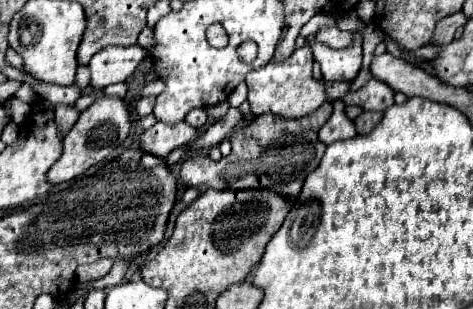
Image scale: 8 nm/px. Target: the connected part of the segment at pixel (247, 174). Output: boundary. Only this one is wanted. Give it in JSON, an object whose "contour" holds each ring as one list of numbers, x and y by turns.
{"contour":[[325,102,313,114,307,114,297,120,279,118,275,114,261,114,247,126,235,130,231,134,233,150,229,156,221,158,219,162,209,160,209,156,195,156,181,166,181,180,187,186,197,186,201,192,207,188,215,190,249,190,249,188,269,188,283,192,295,198,305,178,317,168,321,156,325,154,325,144,319,142,317,132,329,120,331,104]]}

